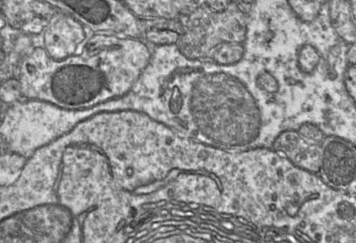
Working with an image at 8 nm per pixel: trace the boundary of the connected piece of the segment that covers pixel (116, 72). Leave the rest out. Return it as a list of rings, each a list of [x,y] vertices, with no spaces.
[[[93,33],[85,43],[83,42],[76,54],[62,60],[55,60],[48,55],[44,48],[35,47],[20,62],[16,78],[20,83],[23,99],[45,101],[63,109],[83,109],[126,94],[148,65],[150,57],[150,50],[146,42],[141,39],[118,38],[114,35]]]

